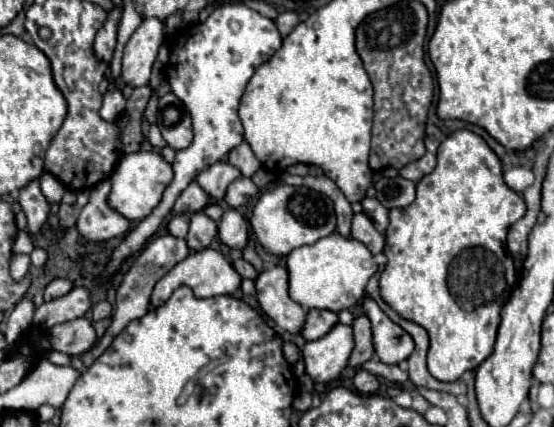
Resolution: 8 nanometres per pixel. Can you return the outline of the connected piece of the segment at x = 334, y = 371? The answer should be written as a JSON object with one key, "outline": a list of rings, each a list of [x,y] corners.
{"outline":[[[334,325],[334,329],[322,339],[308,341],[302,349],[306,373],[316,383],[328,383],[336,379],[348,365],[348,357],[354,349],[352,327]]]}

